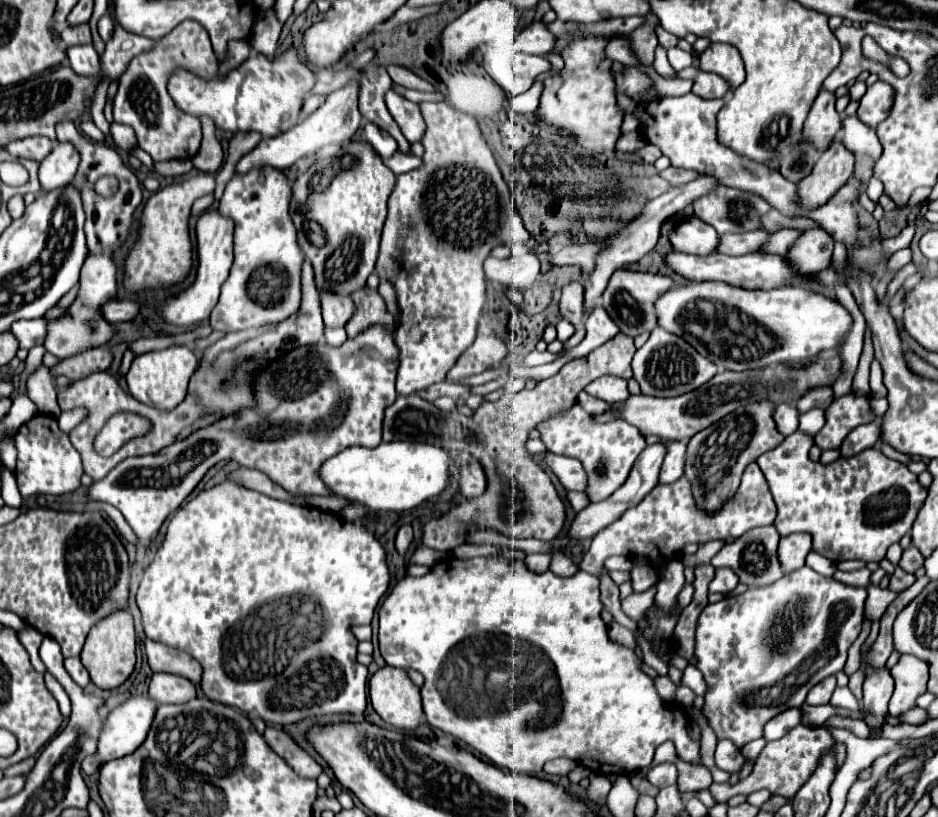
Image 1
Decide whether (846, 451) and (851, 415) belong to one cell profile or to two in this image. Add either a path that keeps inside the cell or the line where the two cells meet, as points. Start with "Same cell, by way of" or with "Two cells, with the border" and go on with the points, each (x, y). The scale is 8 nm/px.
Two cells, with the border (839, 448), (845, 437), (855, 427), (865, 423), (872, 423), (876, 420)

